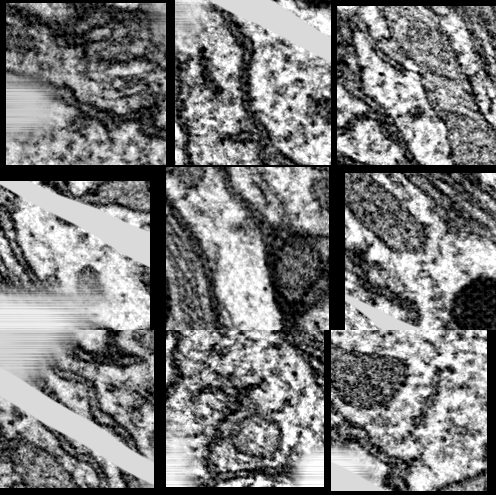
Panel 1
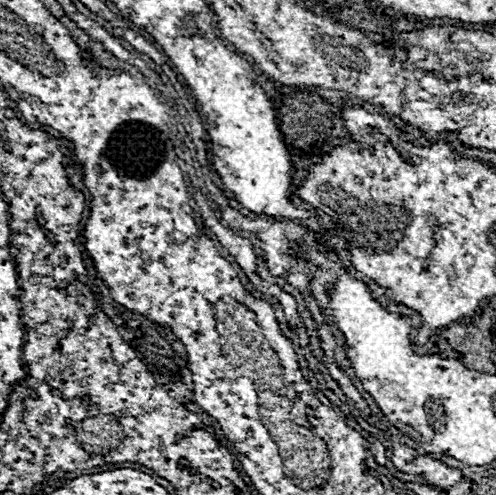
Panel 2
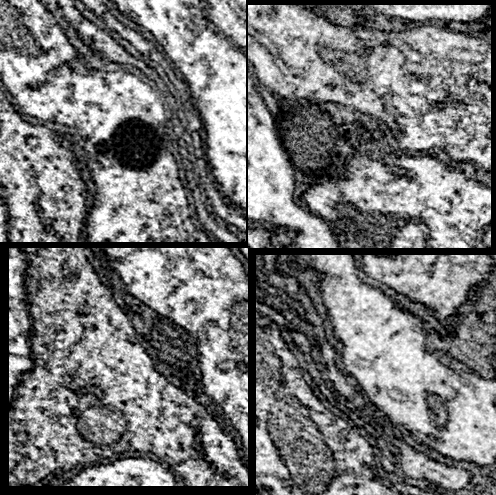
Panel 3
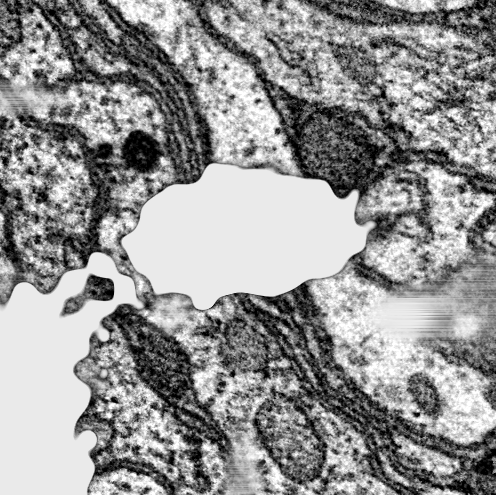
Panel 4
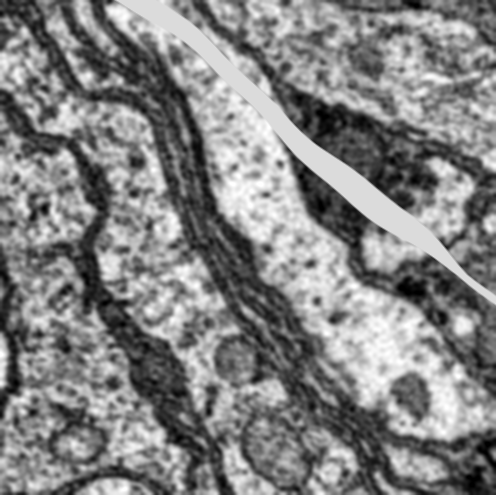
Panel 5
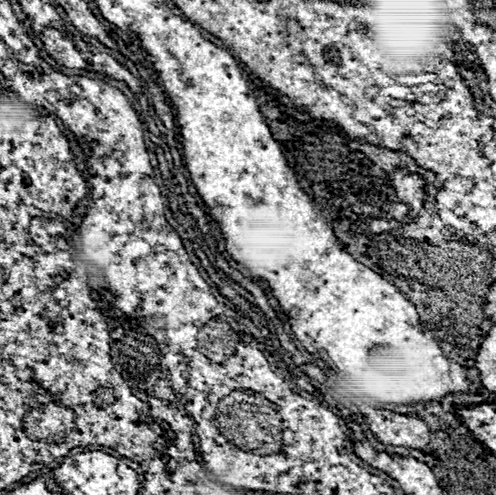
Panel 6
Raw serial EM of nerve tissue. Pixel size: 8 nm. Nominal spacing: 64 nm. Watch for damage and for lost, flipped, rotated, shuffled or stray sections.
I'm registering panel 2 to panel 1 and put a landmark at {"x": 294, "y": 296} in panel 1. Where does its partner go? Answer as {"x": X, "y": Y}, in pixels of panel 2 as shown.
{"x": 295, "y": 131}

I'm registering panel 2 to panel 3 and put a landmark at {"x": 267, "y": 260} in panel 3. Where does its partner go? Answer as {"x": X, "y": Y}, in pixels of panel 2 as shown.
{"x": 260, "y": 253}

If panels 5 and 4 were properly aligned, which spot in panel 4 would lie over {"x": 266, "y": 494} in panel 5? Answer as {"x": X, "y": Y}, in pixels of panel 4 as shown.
{"x": 275, "y": 481}

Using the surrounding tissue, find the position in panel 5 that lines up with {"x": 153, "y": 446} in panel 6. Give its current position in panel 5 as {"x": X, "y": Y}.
{"x": 175, "y": 471}

